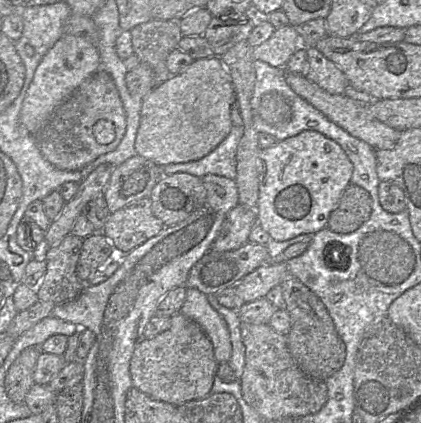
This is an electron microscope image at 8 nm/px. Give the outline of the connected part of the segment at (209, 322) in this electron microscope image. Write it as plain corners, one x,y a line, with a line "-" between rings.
188,288
180,313
203,329
213,345
217,362
229,362
232,353
229,329
210,305
207,295
195,288

